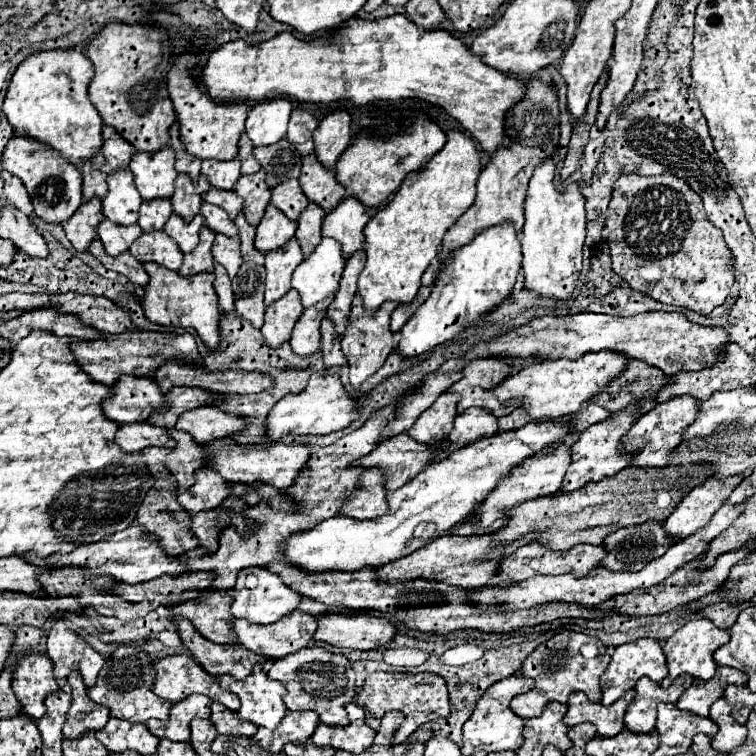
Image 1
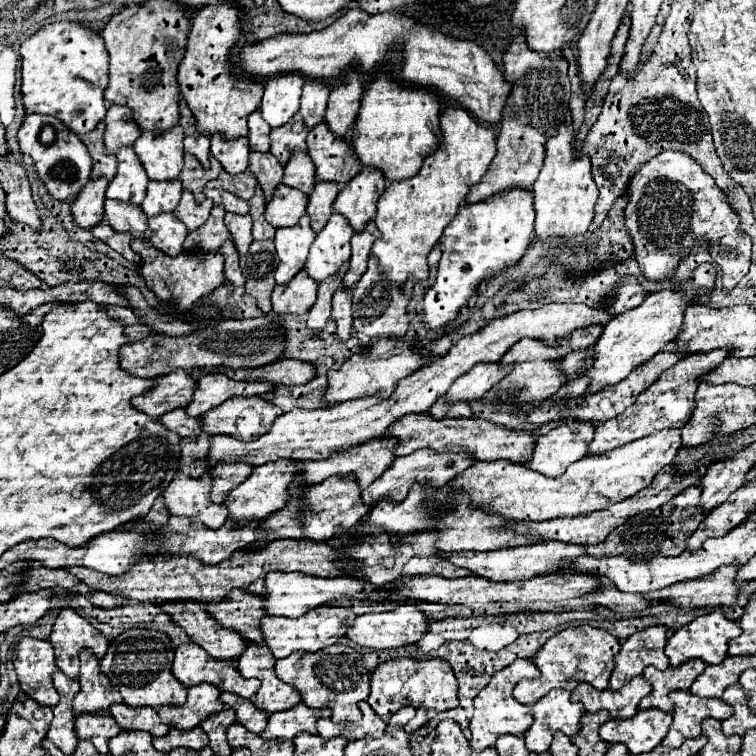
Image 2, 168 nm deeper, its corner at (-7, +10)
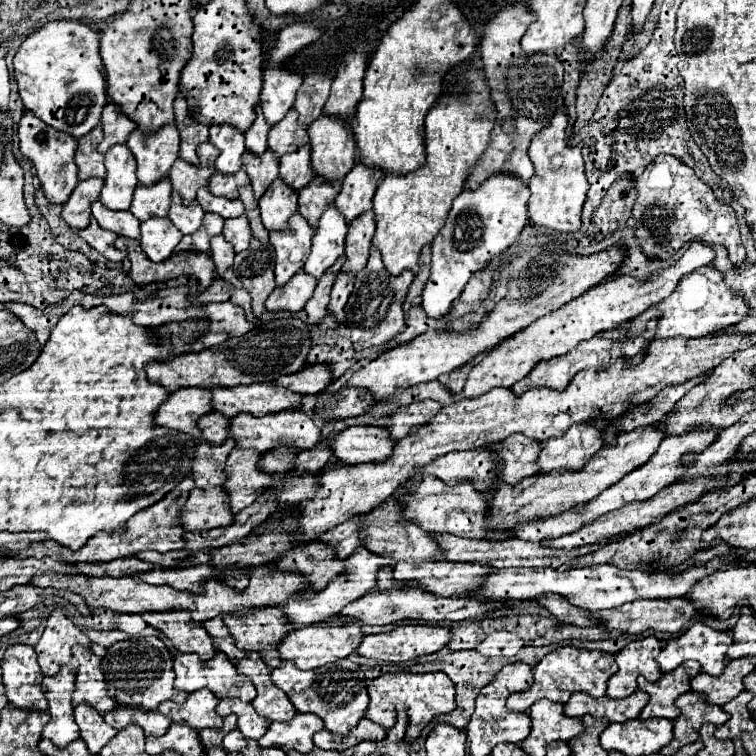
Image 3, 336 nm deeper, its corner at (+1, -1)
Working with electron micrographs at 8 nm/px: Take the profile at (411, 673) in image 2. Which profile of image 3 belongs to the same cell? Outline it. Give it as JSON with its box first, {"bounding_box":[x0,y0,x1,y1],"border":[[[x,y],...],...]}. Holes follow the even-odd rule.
{"bounding_box":[366,673,454,743],"border":[[[382,673],[368,685],[370,705],[366,709],[366,719],[382,725],[386,731],[396,723],[396,703],[406,703],[408,707],[408,729],[406,729],[406,743],[414,743],[422,729],[438,715],[450,713],[454,703],[454,685],[444,673]]]}

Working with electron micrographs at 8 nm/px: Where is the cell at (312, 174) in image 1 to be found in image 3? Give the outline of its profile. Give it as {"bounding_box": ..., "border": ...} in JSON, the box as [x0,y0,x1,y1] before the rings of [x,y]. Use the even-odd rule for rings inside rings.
{"bounding_box":[308,115,356,183],"border":[[[322,115],[308,127],[308,135],[314,175],[328,183],[344,179],[356,163],[356,143],[350,127],[340,119]]]}

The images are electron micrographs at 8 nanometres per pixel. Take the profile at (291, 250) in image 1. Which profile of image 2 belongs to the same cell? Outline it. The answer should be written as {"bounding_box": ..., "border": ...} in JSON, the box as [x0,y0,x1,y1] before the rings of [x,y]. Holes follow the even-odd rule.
{"bounding_box":[276,214,316,282],"border":[[[304,214],[300,222],[292,228],[276,230],[276,252],[280,264],[276,268],[276,282],[290,282],[302,268],[308,256],[308,248],[314,242],[316,232],[310,228],[310,216]]]}

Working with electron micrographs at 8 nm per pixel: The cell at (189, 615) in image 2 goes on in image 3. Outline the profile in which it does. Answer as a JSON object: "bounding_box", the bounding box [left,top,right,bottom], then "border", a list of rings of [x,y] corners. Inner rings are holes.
{"bounding_box":[142,611,216,661],"border":[[[189,611],[166,613],[142,613],[142,619],[160,629],[180,653],[196,653],[202,661],[208,661],[216,655],[210,633],[196,621],[191,621]]]}

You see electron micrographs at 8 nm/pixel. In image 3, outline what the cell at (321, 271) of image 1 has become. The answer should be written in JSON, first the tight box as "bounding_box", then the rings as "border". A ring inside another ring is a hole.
{"bounding_box":[304,207,346,279],"border":[[[328,207],[320,217],[316,235],[312,237],[312,251],[306,259],[304,271],[314,279],[320,279],[326,269],[330,269],[338,257],[344,255],[344,239],[346,239],[346,221],[334,209]]]}

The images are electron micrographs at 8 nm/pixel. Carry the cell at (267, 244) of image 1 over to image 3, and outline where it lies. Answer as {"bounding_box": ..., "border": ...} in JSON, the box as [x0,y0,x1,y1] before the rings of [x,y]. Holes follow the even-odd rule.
{"bounding_box":[258,179,298,231],"border":[[[276,179],[258,201],[262,223],[268,231],[284,231],[290,217],[298,211],[298,195],[282,179]]]}

